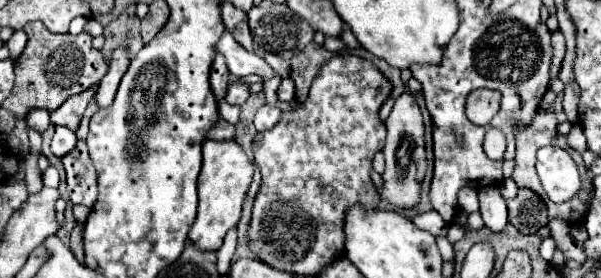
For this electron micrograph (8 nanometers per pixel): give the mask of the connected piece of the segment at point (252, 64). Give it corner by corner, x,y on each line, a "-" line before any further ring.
227,29
223,31
221,39
215,43
215,51
225,57
229,71
237,77
247,77
251,73
257,73
263,79
269,79
269,77
275,75
275,71
267,65
265,59
261,59
259,55
243,49

